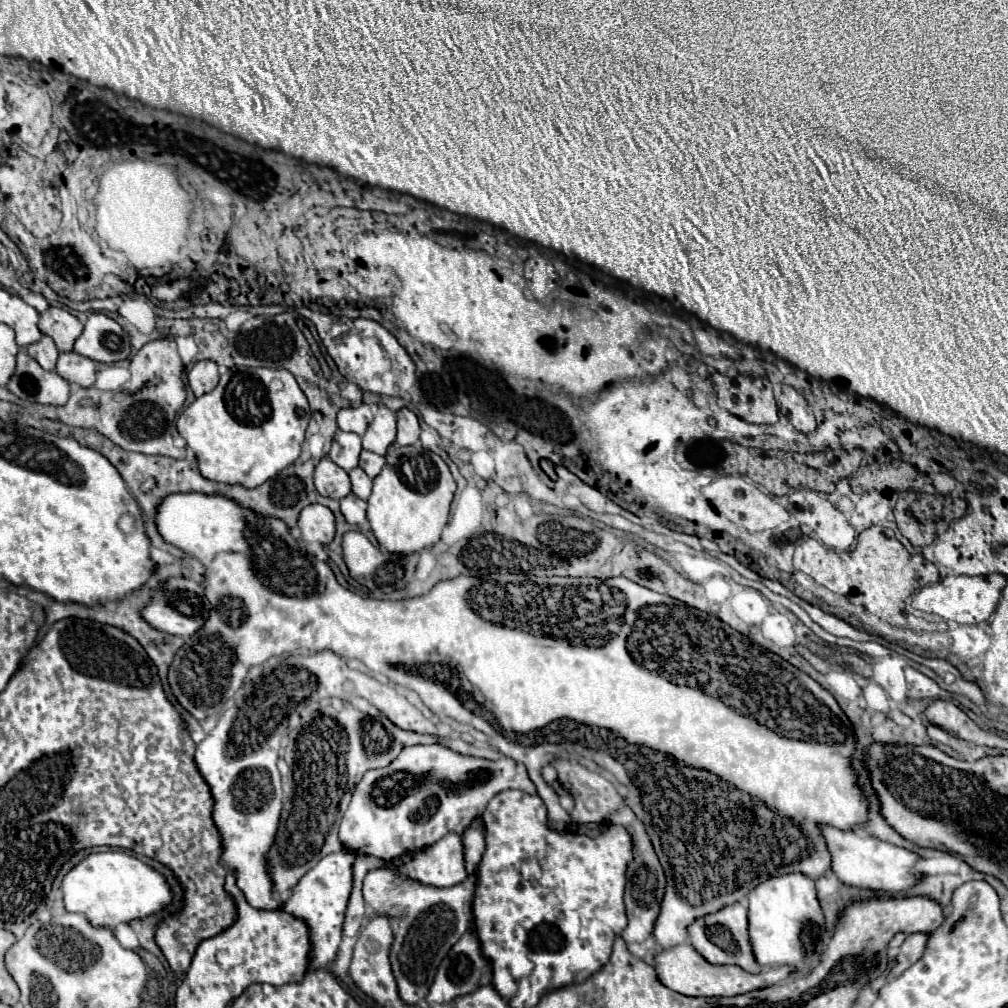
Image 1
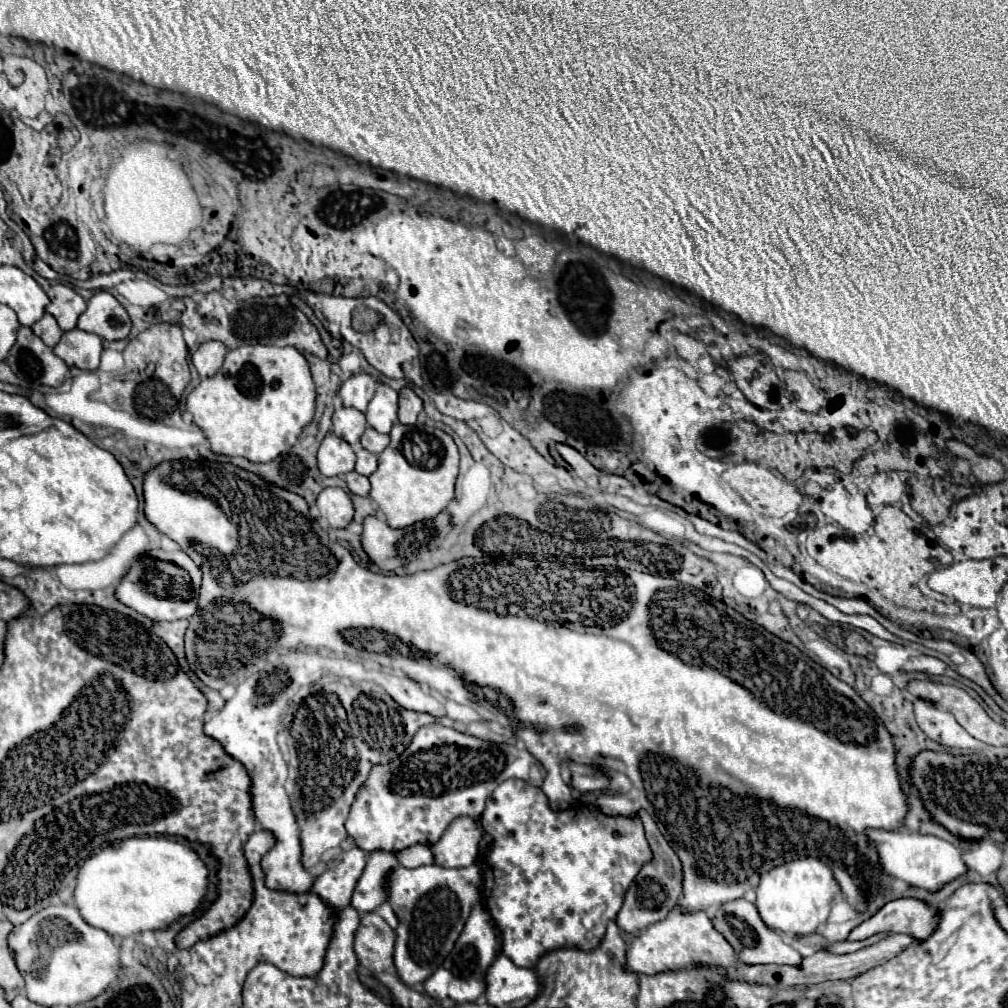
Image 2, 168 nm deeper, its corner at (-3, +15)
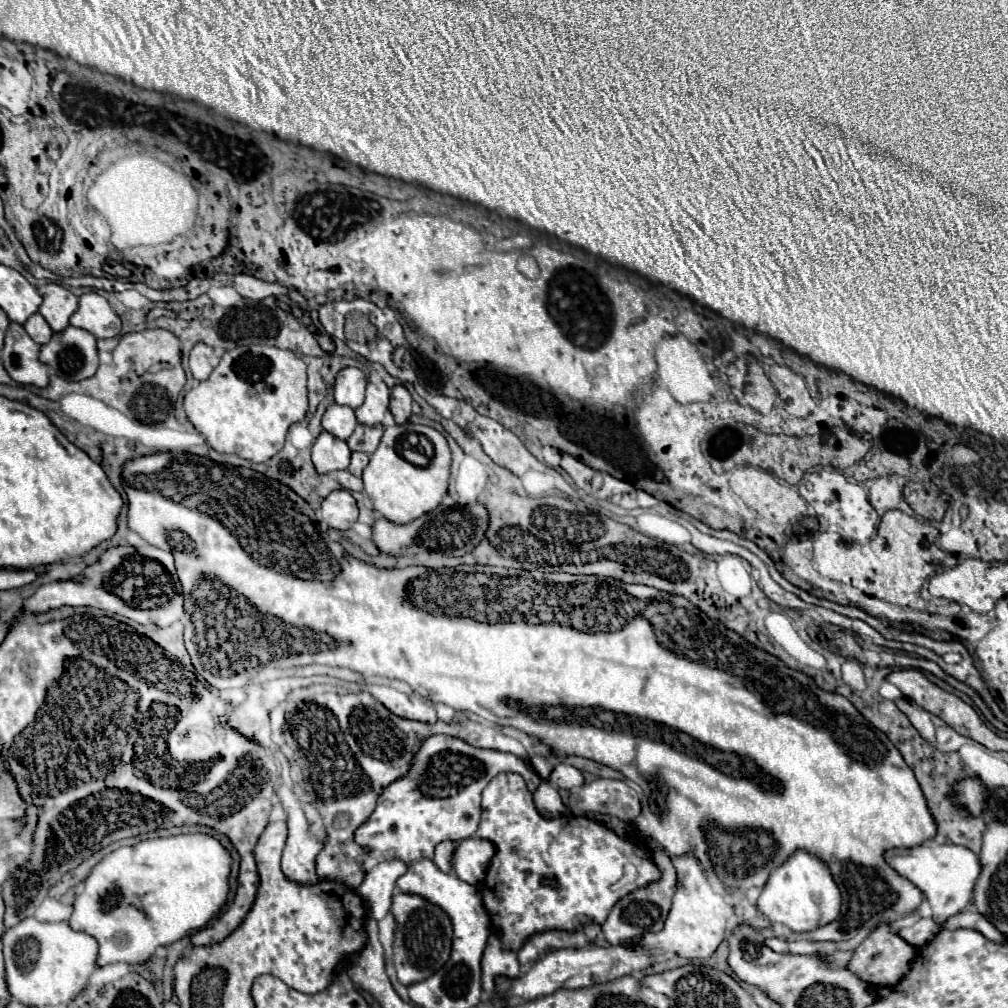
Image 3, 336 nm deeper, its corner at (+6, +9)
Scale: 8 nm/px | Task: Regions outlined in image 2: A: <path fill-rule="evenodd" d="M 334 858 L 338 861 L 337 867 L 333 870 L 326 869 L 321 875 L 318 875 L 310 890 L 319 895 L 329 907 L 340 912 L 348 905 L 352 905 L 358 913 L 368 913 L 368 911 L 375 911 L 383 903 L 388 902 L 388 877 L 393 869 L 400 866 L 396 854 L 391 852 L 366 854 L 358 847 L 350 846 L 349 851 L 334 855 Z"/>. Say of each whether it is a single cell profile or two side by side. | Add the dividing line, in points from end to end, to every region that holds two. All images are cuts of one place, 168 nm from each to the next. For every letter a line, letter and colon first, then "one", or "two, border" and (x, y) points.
A: two, border (367, 854), (362, 873), (352, 891), (350, 904)

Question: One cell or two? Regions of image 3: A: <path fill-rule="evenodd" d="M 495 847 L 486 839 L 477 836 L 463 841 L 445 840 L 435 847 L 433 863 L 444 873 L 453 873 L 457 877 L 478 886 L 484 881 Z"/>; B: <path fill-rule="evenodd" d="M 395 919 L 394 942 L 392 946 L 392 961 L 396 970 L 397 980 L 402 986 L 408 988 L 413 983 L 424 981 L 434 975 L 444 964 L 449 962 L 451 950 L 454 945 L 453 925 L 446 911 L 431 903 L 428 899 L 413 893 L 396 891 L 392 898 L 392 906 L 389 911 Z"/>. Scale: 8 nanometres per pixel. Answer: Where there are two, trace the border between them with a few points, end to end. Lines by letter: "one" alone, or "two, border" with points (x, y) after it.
A: two, border (457, 842), (451, 859), (453, 871)
B: one

